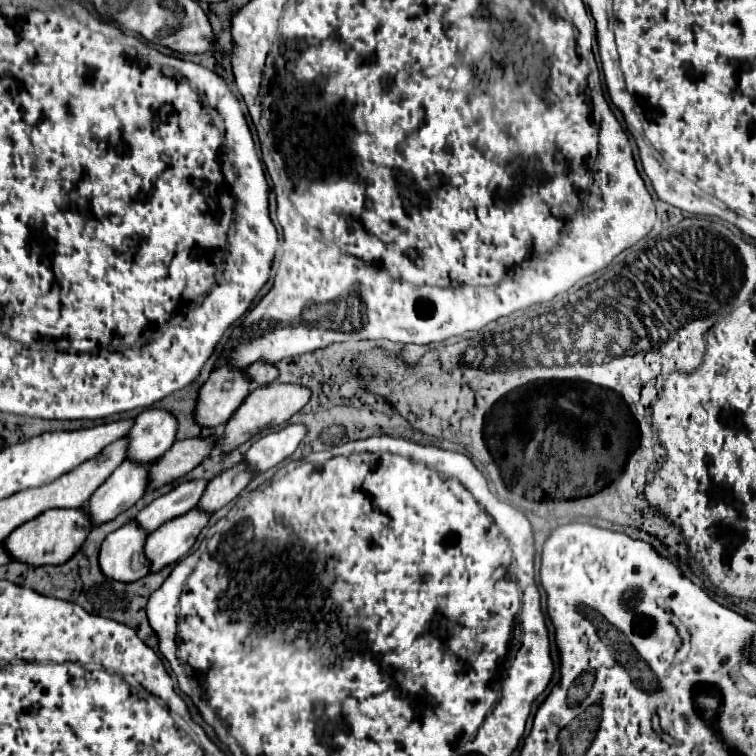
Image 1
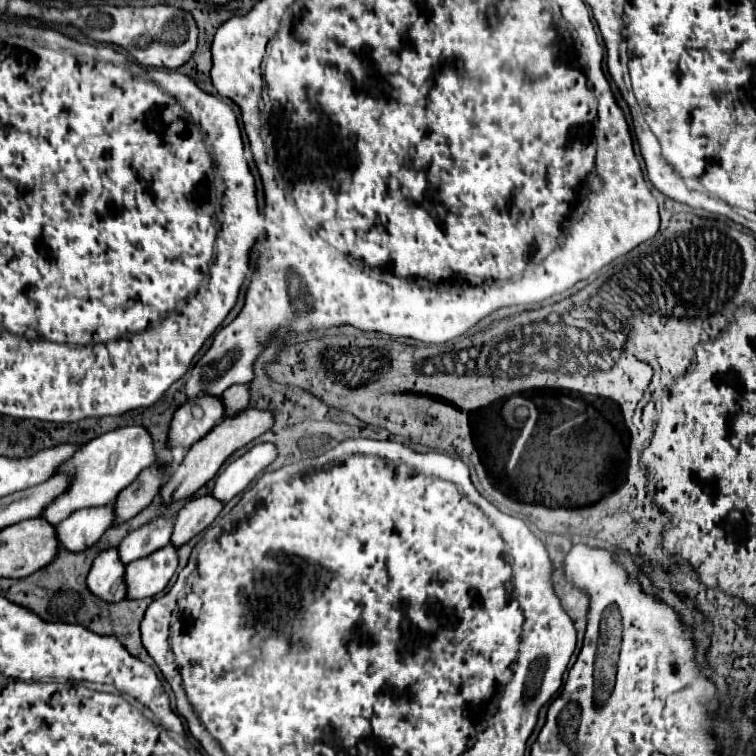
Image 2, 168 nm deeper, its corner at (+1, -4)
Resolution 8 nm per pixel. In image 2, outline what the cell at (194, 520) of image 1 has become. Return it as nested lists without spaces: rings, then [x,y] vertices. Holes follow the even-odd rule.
[[[171,544],[147,558],[139,558],[125,566],[125,584],[129,600],[151,598],[169,584],[177,568],[177,548]]]

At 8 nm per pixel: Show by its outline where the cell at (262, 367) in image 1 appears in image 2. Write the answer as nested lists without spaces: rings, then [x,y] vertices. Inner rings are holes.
[[[247,384],[245,386],[231,386],[231,390],[225,390],[223,398],[223,406],[225,406],[225,418],[237,416],[241,412],[245,412],[247,408]]]

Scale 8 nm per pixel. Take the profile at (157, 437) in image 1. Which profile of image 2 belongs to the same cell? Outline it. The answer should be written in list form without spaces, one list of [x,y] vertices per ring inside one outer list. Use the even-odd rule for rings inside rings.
[[[125,426],[111,430],[103,436],[97,436],[87,444],[83,444],[67,462],[63,462],[63,466],[57,468],[55,474],[67,474],[71,482],[69,488],[43,510],[41,518],[57,526],[61,520],[65,520],[67,516],[71,516],[81,508],[105,506],[111,500],[115,500],[117,494],[123,488],[127,488],[139,476],[139,472],[151,466],[153,462],[155,462],[153,440],[143,426]]]

